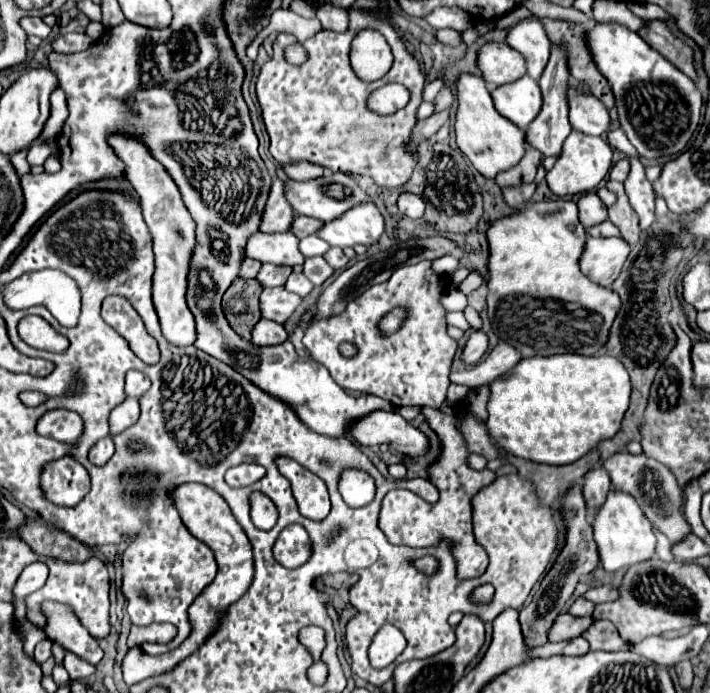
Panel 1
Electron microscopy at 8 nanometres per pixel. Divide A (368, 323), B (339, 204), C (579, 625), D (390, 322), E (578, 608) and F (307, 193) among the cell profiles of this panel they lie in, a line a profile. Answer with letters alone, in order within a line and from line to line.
A
B F
C
D
E

